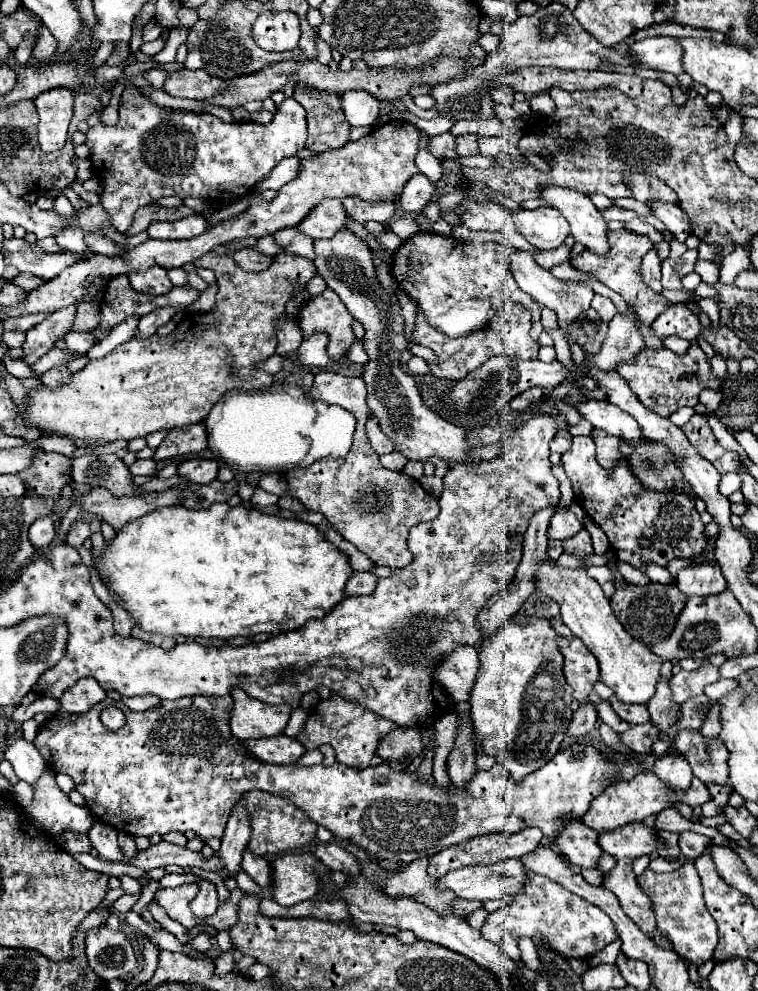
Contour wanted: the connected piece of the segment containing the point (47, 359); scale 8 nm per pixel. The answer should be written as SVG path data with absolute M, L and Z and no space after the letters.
M50 349L44 357L40 357L40 361L36 361L34 365L30 365L30 369L34 369L38 375L42 375L42 373L46 373L48 369L52 369L52 367L56 367L56 365L60 365L60 363L64 363L64 361L70 361L70 359L74 359L76 357L76 353L64 353L62 349Z

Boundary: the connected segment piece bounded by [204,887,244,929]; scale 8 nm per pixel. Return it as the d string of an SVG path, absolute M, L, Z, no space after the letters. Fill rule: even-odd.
M240 887L230 891L230 897L226 901L220 901L218 911L204 921L204 925L212 925L214 929L230 929L238 921L238 901L244 897L244 891Z

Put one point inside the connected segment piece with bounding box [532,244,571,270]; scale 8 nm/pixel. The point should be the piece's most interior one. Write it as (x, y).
(547, 259)

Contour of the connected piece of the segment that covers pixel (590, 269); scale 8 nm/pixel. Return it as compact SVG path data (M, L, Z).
M632 219L624 223L624 229L608 231L606 235L608 235L608 245L610 245L610 251L606 255L598 255L598 253L592 253L590 249L584 249L582 253L570 259L570 265L578 271L592 273L600 283L620 293L626 299L626 303L632 307L632 311L636 313L638 321L644 325L652 325L654 315L660 315L664 309L668 309L668 303L660 293L652 293L652 289L648 289L648 285L640 281L640 261L642 261L642 253L648 253L654 247L654 243L662 241L662 233L640 219Z

